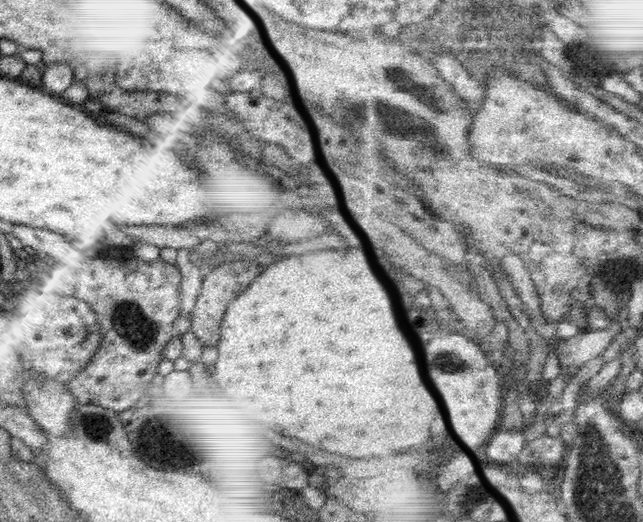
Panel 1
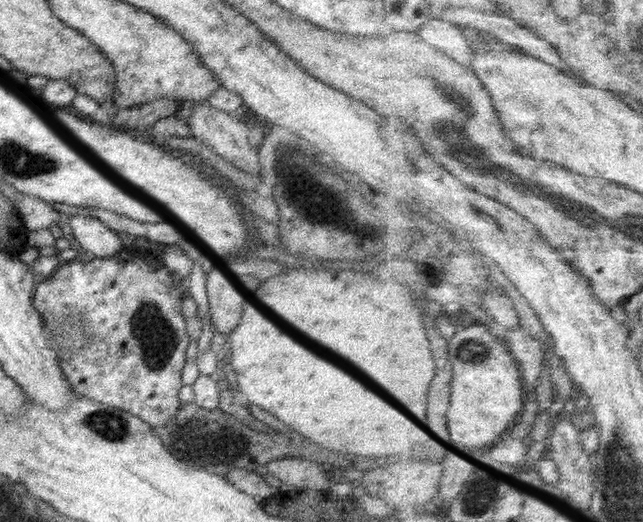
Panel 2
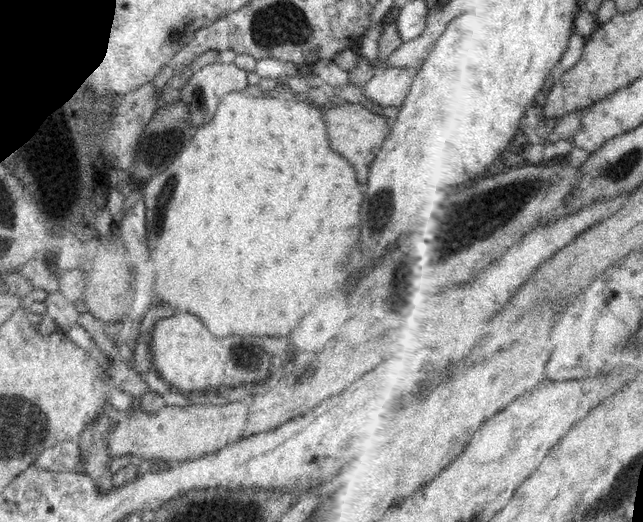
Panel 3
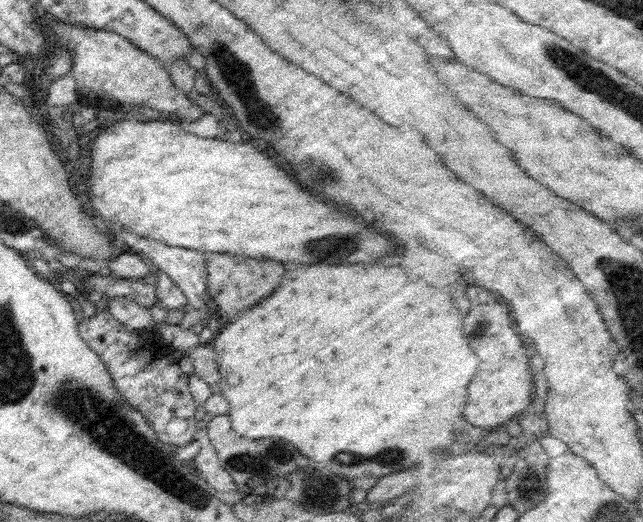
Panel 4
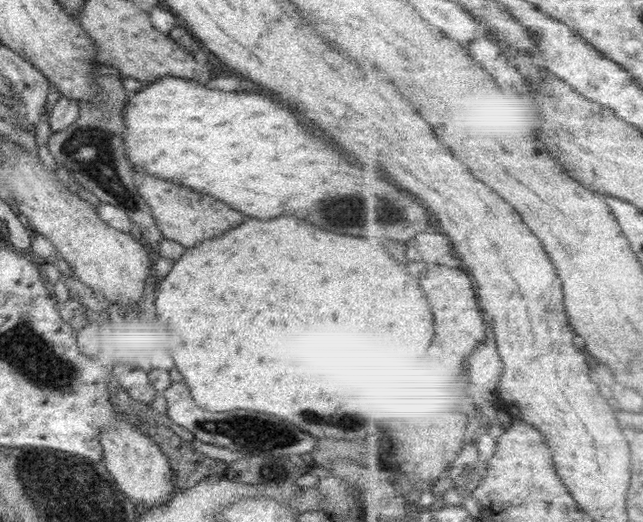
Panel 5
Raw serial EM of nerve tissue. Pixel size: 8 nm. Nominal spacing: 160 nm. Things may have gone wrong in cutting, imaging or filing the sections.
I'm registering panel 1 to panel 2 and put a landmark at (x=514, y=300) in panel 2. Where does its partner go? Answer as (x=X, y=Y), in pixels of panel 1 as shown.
(x=487, y=305)

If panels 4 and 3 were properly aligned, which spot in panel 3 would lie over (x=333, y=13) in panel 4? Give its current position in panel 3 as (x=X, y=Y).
(x=603, y=287)

